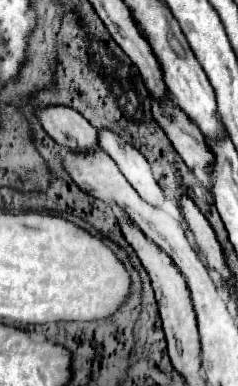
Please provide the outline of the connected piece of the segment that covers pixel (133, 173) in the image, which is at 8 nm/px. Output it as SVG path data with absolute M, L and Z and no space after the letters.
M100 130L100 148L118 164L120 172L132 184L132 188L142 196L142 200L146 200L156 208L164 206L166 198L150 172L150 164L132 144L128 144L114 132Z

